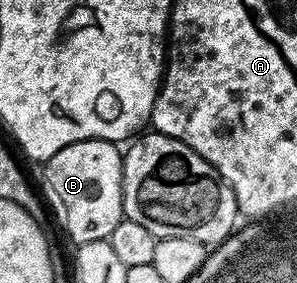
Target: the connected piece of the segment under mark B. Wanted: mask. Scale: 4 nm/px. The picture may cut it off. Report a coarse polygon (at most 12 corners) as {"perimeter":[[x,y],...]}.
{"perimeter":[[63,146],[44,161],[44,203],[74,245],[123,219],[122,149]]}

